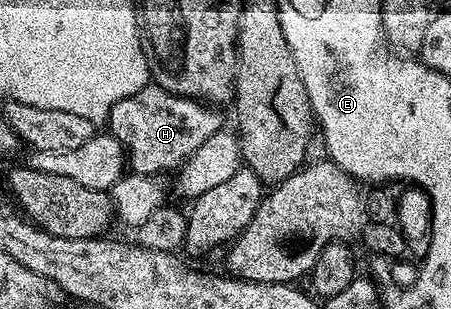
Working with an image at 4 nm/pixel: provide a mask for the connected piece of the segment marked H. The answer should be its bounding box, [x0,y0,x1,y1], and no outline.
[109,84,225,176]

